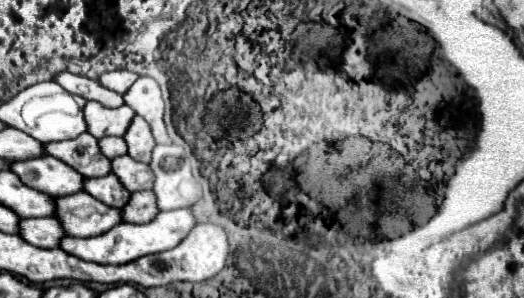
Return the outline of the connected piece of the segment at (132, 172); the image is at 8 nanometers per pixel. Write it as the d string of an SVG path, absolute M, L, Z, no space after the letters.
M118 156L112 160L112 172L122 180L122 184L130 190L150 190L154 186L154 176L150 172L148 164L142 164L138 160L130 160L130 156Z

